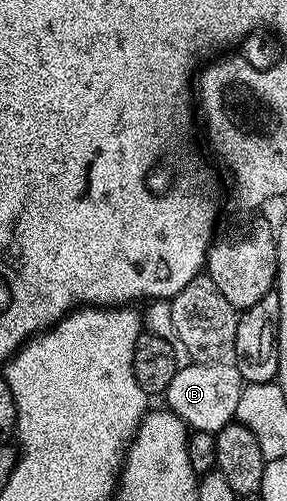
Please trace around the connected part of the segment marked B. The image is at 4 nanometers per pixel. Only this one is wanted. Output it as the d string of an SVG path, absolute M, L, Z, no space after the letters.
M230 361L188 363L181 366L164 393L167 410L180 417L194 431L217 434L235 420L237 402L244 384L239 370Z

